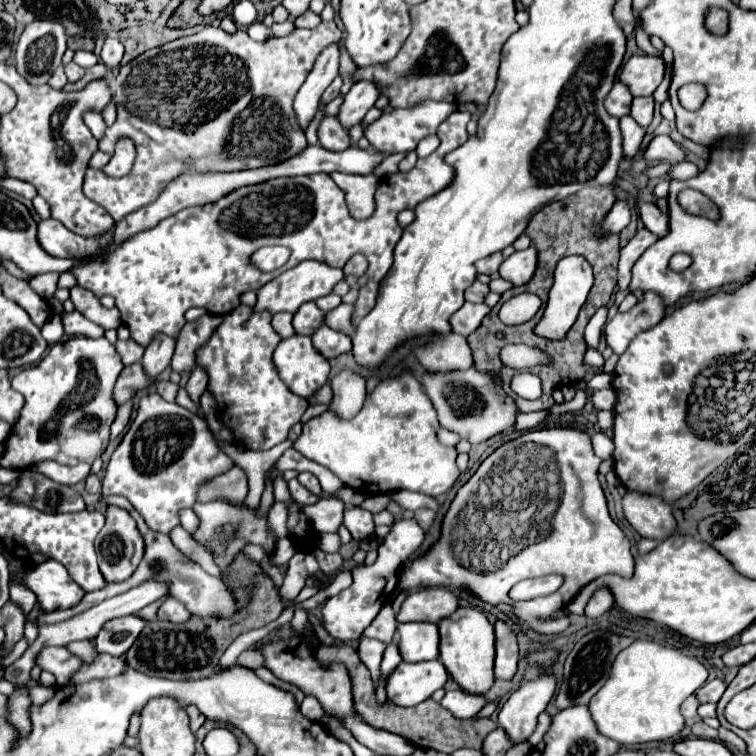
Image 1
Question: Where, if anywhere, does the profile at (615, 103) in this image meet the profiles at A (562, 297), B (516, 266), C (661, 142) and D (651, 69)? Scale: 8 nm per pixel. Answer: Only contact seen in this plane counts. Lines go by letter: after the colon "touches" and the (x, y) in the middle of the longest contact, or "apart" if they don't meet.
A: apart
B: apart
C: apart
D: touches (626, 87)

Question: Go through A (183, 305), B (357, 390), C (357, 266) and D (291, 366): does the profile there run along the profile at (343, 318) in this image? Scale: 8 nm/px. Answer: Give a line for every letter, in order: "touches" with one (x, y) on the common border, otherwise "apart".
A: touches (351, 313)
B: apart
C: apart
D: apart

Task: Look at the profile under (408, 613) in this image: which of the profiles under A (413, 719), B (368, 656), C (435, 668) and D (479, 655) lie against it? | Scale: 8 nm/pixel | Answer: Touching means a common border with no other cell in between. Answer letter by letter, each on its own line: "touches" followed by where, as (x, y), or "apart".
A: apart
B: apart
C: apart
D: touches (449, 615)

